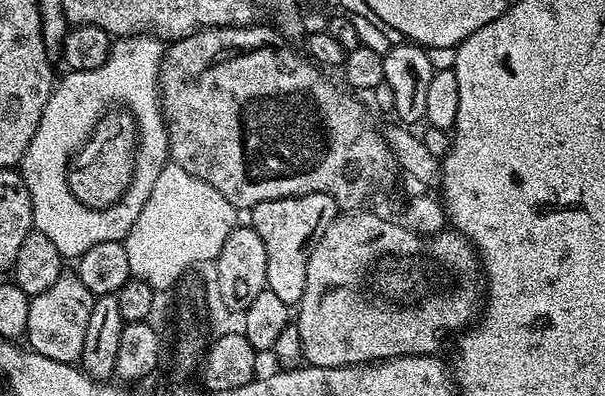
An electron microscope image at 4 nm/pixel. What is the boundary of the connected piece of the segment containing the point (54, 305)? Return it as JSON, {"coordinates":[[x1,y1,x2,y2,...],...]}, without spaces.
{"coordinates":[[64,272,45,292,34,295,29,304,29,324,25,342,34,353,58,362,71,362,83,353,85,328,89,328,89,312,93,312,96,295,81,284,78,273]]}

